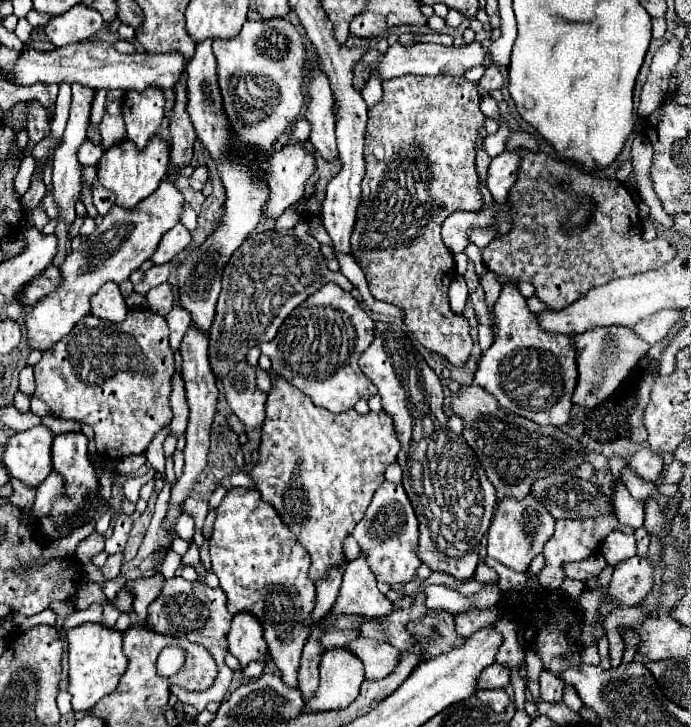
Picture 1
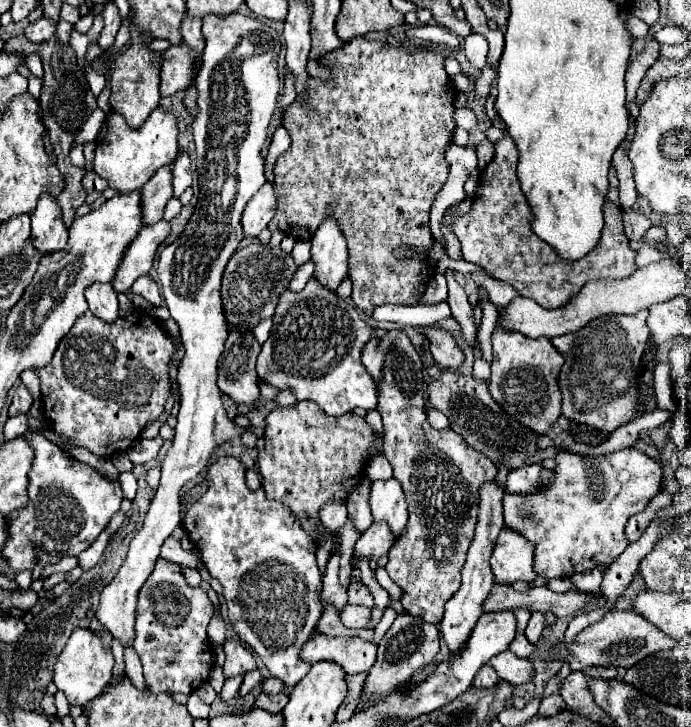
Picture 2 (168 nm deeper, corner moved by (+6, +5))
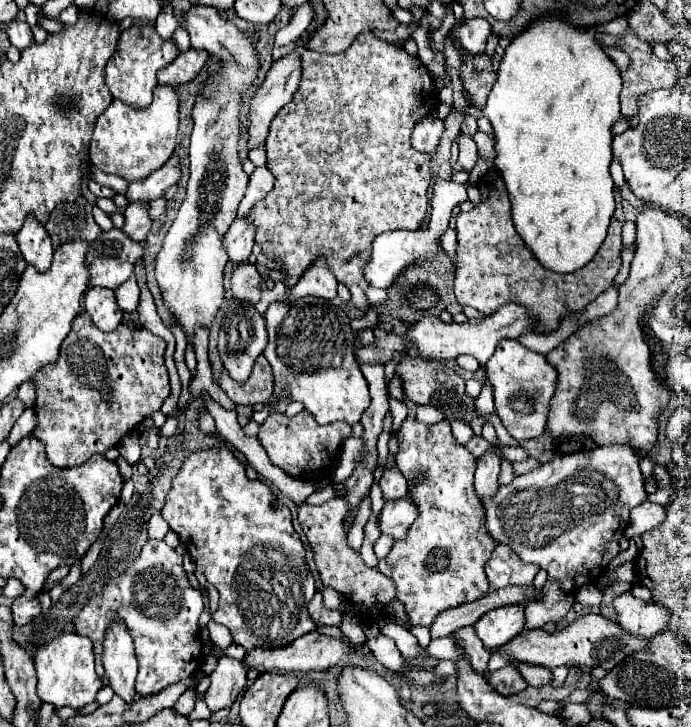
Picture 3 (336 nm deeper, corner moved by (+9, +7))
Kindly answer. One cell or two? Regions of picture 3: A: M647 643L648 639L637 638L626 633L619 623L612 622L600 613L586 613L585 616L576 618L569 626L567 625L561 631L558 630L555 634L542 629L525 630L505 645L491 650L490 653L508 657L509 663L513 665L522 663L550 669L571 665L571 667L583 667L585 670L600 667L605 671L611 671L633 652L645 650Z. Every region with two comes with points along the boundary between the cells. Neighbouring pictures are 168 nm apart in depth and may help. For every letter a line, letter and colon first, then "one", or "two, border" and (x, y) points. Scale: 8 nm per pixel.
A: one

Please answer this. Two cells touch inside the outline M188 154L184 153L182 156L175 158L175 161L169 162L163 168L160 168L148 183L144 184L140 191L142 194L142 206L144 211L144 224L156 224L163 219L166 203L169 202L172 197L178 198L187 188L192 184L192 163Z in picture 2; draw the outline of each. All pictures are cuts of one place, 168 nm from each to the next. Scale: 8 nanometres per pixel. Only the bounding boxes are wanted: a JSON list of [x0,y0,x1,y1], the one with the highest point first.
[[173,153,192,198],[140,162,173,224]]

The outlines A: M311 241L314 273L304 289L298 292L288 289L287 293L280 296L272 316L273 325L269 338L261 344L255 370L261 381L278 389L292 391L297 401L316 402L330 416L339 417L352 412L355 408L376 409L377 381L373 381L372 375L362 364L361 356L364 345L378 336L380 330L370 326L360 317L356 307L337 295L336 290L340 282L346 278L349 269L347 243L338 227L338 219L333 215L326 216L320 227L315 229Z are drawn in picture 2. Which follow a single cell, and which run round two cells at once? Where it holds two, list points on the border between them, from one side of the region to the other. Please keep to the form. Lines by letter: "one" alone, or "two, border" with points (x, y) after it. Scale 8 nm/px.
A: two, border (313, 274), (321, 283), (335, 291)

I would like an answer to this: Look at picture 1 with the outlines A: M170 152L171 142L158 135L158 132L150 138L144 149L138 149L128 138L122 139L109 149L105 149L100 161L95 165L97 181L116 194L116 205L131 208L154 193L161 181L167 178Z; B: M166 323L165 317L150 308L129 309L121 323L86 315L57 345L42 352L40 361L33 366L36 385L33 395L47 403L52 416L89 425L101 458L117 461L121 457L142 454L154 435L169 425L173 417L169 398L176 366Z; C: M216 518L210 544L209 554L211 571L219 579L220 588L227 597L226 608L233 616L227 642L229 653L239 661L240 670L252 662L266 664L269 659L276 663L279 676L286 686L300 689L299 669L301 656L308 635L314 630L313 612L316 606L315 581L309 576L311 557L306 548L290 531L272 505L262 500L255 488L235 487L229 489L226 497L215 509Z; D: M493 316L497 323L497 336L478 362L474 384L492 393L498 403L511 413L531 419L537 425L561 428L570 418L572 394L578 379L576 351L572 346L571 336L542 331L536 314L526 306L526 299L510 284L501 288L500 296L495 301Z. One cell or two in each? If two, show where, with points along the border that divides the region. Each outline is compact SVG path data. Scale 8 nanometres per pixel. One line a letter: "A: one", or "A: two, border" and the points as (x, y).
A: one
B: one
C: two, border (233, 616), (248, 612), (254, 617), (261, 626), (269, 658)
D: one

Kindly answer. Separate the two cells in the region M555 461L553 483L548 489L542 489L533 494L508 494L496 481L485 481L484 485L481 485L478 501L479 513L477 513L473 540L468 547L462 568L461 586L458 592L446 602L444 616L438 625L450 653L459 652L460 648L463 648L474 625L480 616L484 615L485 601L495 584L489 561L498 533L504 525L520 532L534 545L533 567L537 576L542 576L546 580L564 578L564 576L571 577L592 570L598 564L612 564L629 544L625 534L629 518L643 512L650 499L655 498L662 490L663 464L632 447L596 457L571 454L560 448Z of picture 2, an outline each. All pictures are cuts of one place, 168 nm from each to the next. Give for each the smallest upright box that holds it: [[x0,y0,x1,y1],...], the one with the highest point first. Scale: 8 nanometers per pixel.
[[503,447,663,580],[439,481,505,652]]

